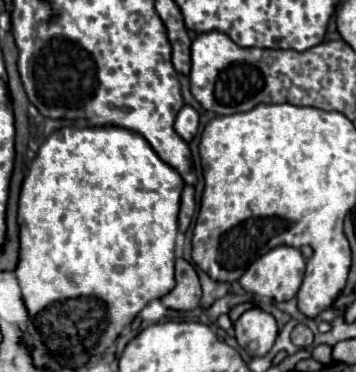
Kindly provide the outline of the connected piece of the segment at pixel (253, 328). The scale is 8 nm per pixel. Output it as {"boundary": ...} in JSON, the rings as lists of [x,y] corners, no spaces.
{"boundary":[[[261,308],[245,310],[233,326],[239,346],[251,356],[265,356],[277,338],[277,322],[273,314]]]}

